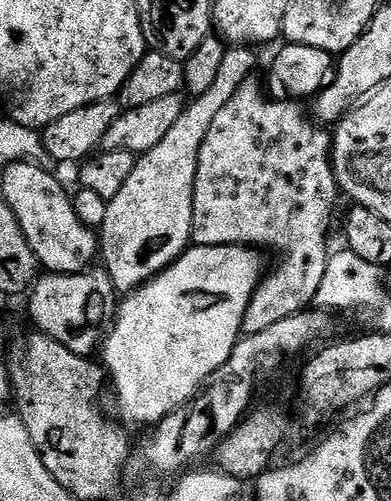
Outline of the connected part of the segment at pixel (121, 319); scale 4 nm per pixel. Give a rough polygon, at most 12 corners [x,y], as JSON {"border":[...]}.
{"border":[[194,245],[100,346],[119,422],[189,406],[243,336],[248,245]]}

